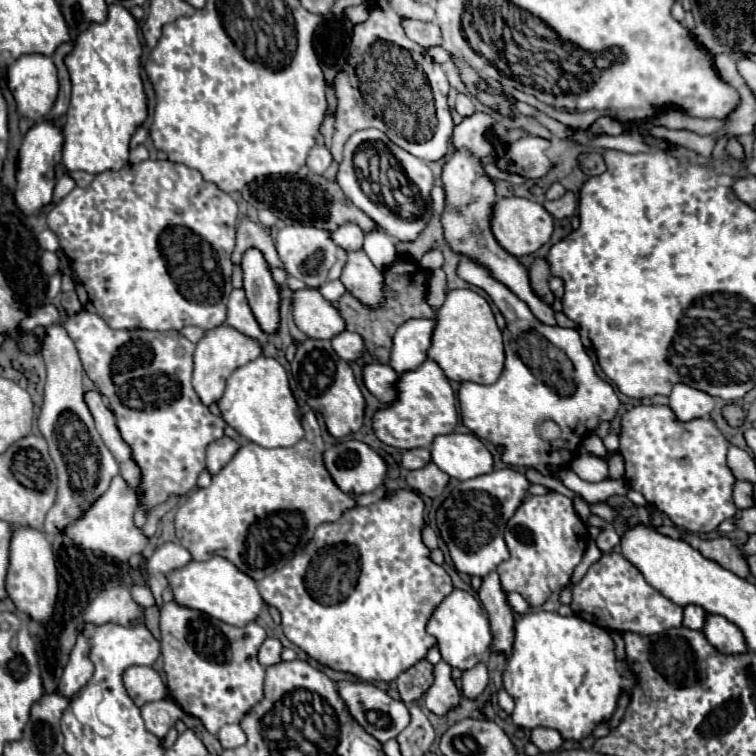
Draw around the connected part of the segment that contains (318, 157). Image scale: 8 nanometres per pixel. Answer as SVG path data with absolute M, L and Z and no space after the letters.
M314 145L310 149L310 155L308 155L310 171L322 175L328 169L330 163L332 163L332 153L330 153L330 149L326 145Z

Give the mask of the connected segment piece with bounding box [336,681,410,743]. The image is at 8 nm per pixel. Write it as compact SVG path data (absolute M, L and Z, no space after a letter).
M338 681L336 687L338 687L340 699L346 703L346 709L350 711L354 721L358 721L364 727L364 731L370 733L372 737L376 737L380 743L398 737L398 733L410 723L408 707L400 699L388 697L382 689L374 687L372 683L364 683L364 681Z

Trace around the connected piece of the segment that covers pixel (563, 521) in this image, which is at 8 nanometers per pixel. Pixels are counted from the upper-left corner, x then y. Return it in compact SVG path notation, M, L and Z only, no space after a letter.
M560 493L528 497L506 525L506 545L510 557L498 565L502 589L506 593L520 593L530 607L538 609L552 593L568 585L586 551L588 527L578 517L568 497Z

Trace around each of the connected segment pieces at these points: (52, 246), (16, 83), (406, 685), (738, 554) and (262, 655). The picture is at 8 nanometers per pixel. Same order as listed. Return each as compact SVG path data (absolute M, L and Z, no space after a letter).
M44 229L44 231L38 235L38 243L40 243L42 249L58 251L58 237L56 237L50 229Z
M22 55L8 67L8 87L14 93L18 111L34 121L42 121L58 95L58 75L52 57Z
M422 659L416 665L412 665L410 669L402 671L402 675L398 675L396 685L398 685L400 699L404 703L414 703L426 693L426 689L432 683L432 669L434 667L426 659Z
M680 533L680 537L690 547L700 551L706 559L712 559L712 561L720 563L722 567L726 567L728 571L736 573L742 579L748 577L750 571L748 571L746 555L742 555L742 543L738 543L736 539L730 539L730 537L700 539L698 535L690 535L690 533Z
M268 637L262 643L262 647L260 647L258 661L262 663L262 667L272 667L272 665L276 665L276 663L282 661L280 653L282 653L282 643L278 639L274 639L274 637Z

